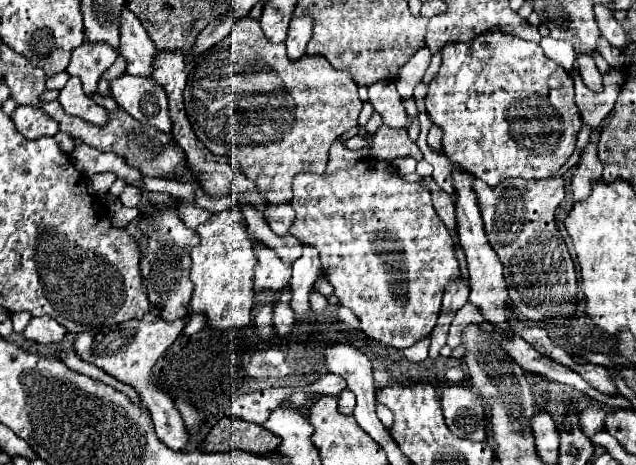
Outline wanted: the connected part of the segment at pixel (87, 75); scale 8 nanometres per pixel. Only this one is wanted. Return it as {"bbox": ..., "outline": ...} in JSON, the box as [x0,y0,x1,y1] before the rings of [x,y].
{"bbox":[67,41,117,97],"outline":[[[85,41],[81,47],[73,49],[67,73],[71,77],[79,77],[85,95],[91,97],[93,93],[97,93],[101,75],[115,63],[115,59],[117,53],[113,53],[113,49],[109,49],[107,45],[89,45],[89,41]]]}

